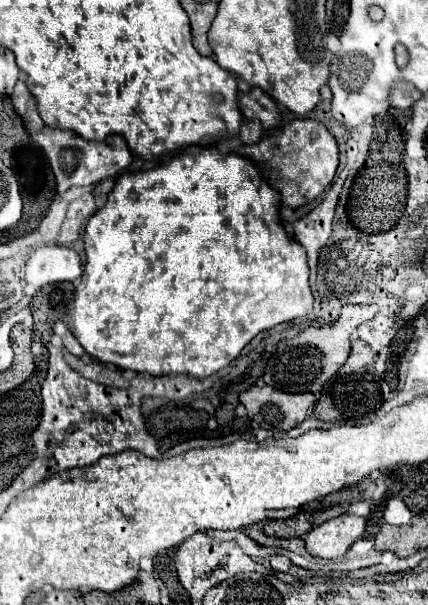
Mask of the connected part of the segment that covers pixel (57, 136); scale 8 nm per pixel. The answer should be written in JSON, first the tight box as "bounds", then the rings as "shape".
{"bounds":[31,126,133,194],"shape":[[[45,126],[41,132],[31,132],[31,138],[39,142],[39,146],[45,150],[49,164],[53,162],[53,174],[57,180],[59,194],[63,194],[71,186],[93,186],[105,180],[107,176],[117,176],[123,170],[127,170],[127,166],[133,160],[133,154],[129,152],[129,148],[125,148],[125,140],[121,140],[121,136],[109,136],[109,140],[101,140],[101,142],[93,142],[93,140],[87,142],[81,140],[75,132]]]}

